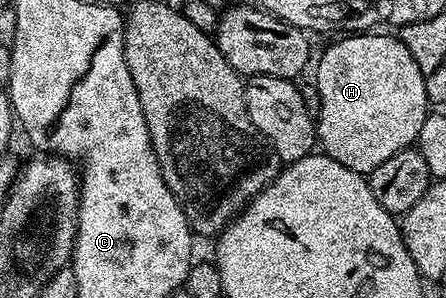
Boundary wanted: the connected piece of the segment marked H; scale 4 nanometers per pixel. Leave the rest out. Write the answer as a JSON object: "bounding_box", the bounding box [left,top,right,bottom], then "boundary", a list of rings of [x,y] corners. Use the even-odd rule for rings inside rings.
{"bounding_box":[316,34,428,174],"boundary":[[[346,34],[338,40],[318,60],[318,77],[316,83],[320,90],[320,114],[316,117],[316,140],[321,151],[331,156],[340,166],[348,166],[348,170],[369,174],[392,158],[392,154],[400,154],[405,148],[411,147],[417,141],[420,134],[420,126],[424,126],[424,118],[428,114],[428,101],[426,99],[426,87],[424,86],[424,74],[420,74],[420,66],[416,66],[416,58],[408,54],[408,46],[404,46],[397,35],[394,36],[370,36],[374,34]]]}

